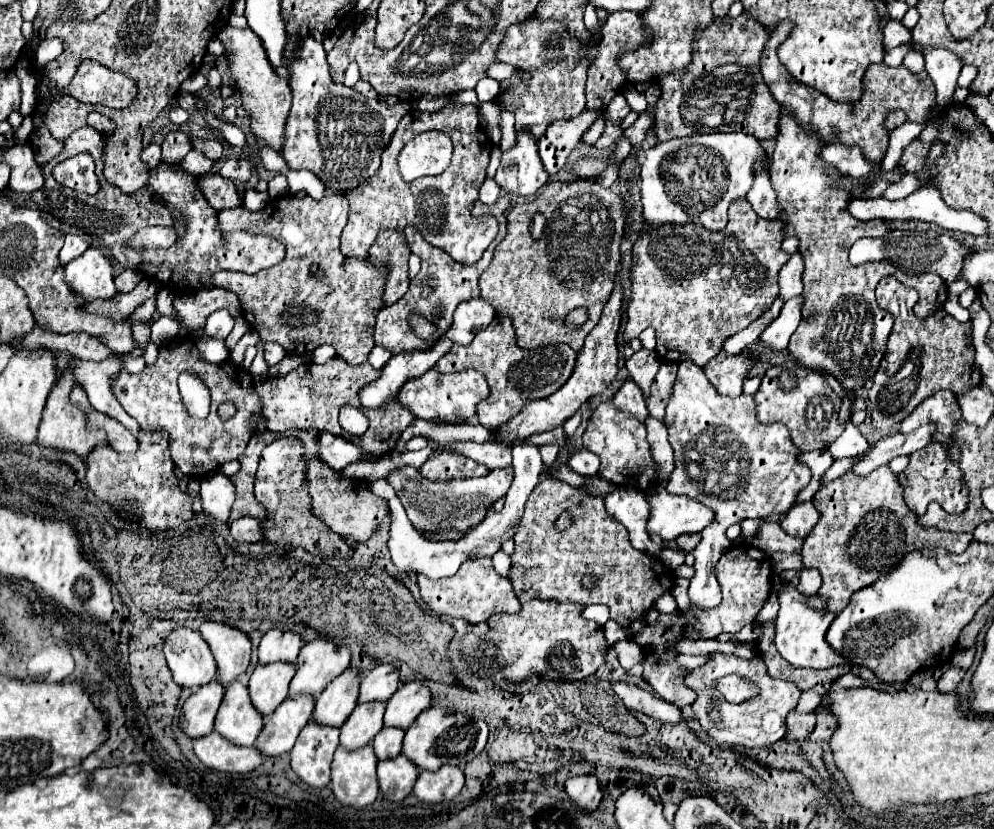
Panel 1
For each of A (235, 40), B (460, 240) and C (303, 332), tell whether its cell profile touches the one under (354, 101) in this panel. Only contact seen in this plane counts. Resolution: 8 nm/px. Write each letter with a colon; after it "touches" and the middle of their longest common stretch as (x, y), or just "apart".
A: touches (289, 110)
B: touches (380, 154)
C: touches (335, 192)

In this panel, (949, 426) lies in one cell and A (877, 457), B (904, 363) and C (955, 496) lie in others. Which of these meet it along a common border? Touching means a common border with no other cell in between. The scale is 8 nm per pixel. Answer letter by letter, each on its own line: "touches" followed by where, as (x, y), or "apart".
A: touches (918, 428)
B: touches (924, 400)
C: touches (945, 450)

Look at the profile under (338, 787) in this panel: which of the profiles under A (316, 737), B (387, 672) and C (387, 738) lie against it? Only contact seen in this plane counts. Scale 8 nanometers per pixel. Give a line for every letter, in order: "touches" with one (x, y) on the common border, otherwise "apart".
A: touches (331, 765)
B: apart
C: touches (374, 752)

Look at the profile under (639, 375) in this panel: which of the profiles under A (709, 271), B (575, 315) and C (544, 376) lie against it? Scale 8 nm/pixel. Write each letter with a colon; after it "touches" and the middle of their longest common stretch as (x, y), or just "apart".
A: touches (659, 355)
B: apart
C: apart

